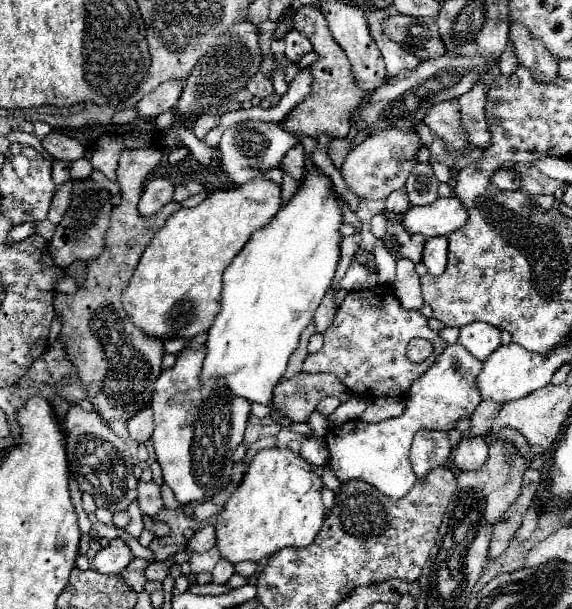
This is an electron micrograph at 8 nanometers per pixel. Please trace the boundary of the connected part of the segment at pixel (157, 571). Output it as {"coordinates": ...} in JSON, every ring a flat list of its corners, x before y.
{"coordinates":[[166,559,166,561,156,561,156,563,150,563,148,569,146,569,146,579,150,581,164,581,164,575,168,573,168,569,174,565,174,559]]}

